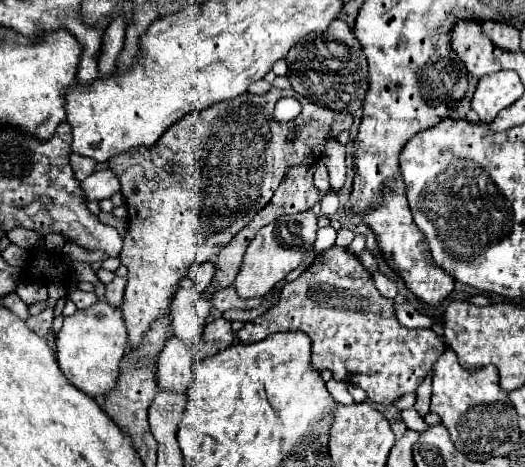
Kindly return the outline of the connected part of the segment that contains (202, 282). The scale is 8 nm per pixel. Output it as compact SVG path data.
M206 261L206 263L192 265L192 267L190 267L188 277L194 281L194 285L196 285L196 291L198 291L198 293L200 293L200 291L204 291L204 289L210 285L210 281L214 279L214 271L216 271L216 267L214 267L214 263L212 263L212 261Z

